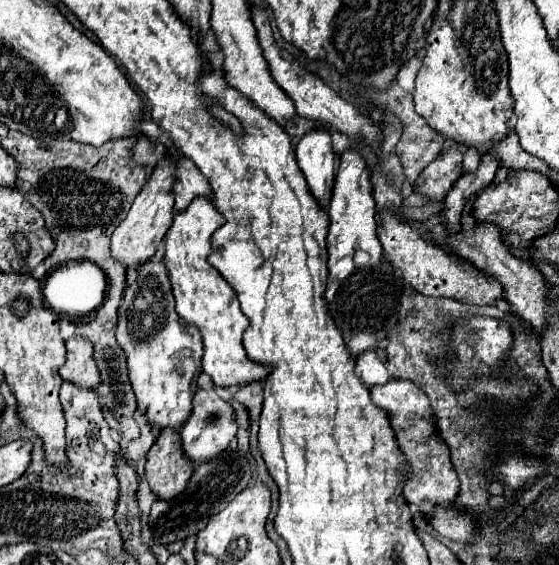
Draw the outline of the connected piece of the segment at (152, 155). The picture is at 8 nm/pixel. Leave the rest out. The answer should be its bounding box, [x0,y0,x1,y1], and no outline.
[134,136,166,168]

